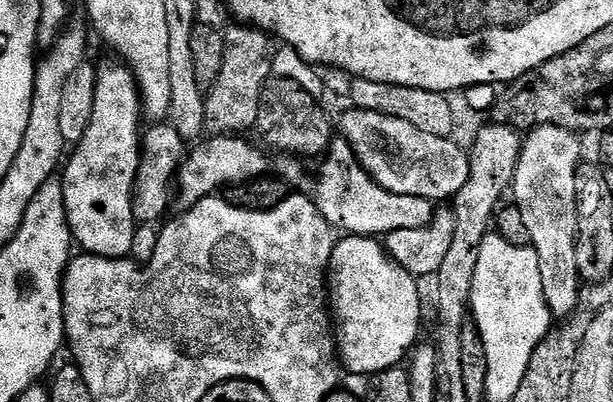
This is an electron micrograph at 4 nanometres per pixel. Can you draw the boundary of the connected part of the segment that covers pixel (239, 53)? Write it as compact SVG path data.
M247 24L233 25L223 29L222 70L218 82L214 82L204 98L204 131L212 136L244 134L247 128L255 129L264 83L272 76L273 37Z

